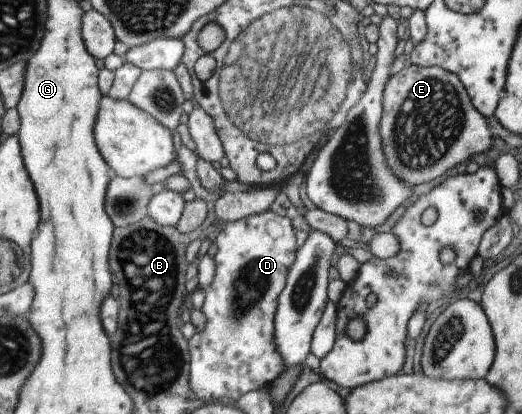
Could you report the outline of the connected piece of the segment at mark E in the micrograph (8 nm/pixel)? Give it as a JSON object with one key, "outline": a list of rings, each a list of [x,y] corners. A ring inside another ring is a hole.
{"outline":[[[406,63],[385,90],[381,135],[389,165],[411,187],[438,178],[452,166],[492,148],[485,118],[472,106],[457,75],[443,68]]]}

